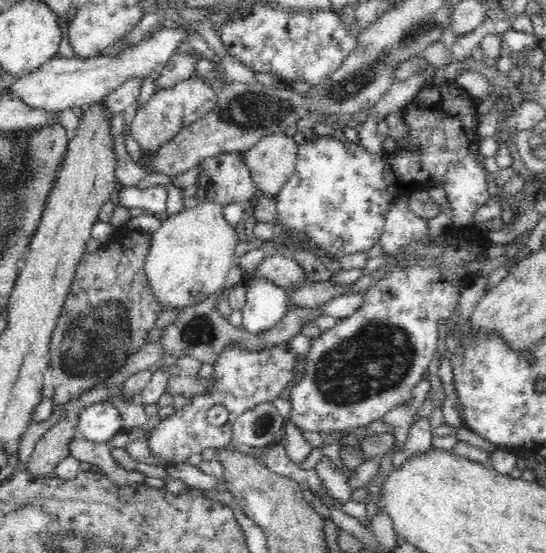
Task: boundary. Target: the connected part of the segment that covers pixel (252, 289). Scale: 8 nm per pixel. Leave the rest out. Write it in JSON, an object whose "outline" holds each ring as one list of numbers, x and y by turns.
{"outline":[[246,277,246,303,241,326,248,333,262,333,274,327,292,306,283,287,265,277]]}

